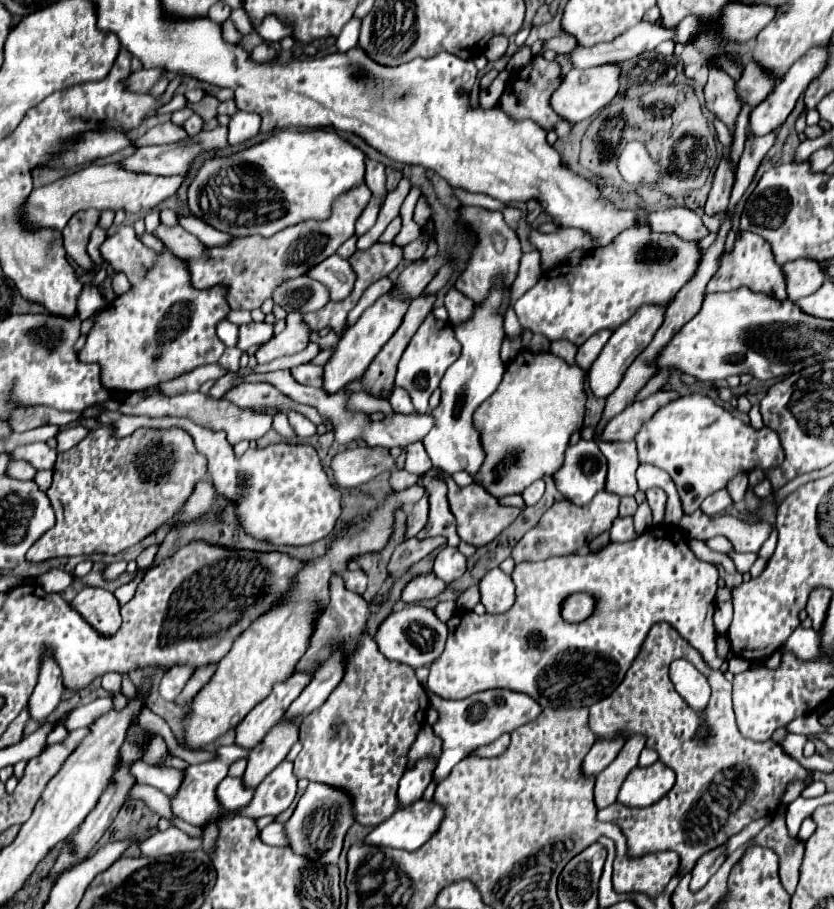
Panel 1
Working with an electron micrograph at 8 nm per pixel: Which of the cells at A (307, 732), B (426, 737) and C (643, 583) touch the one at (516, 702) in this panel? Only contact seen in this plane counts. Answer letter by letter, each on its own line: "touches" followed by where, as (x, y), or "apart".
A: touches (427, 696)
B: touches (441, 741)
C: touches (483, 691)

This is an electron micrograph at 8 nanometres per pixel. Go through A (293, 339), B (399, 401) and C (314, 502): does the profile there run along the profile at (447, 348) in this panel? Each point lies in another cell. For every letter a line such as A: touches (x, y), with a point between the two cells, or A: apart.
A: apart
B: touches (408, 395)
C: apart

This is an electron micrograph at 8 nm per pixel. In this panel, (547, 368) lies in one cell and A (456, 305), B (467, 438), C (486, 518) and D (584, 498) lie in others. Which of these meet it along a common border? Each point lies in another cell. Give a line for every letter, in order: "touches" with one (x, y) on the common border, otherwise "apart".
A: apart
B: touches (476, 428)
C: touches (485, 490)
D: touches (561, 461)

